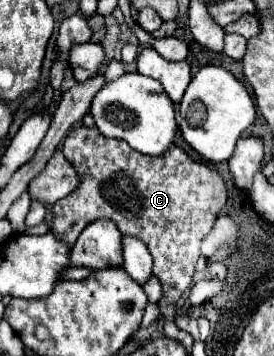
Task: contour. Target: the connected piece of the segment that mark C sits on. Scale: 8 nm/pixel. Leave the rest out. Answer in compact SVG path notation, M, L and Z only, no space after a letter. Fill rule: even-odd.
M83 125L69 131L69 135L63 141L63 155L81 173L81 185L77 187L77 191L67 195L65 199L59 199L53 205L51 231L57 231L57 235L61 235L61 239L65 239L67 243L75 243L87 223L99 217L107 217L115 221L117 229L123 235L133 235L141 239L153 255L153 275L163 285L163 297L157 303L161 315L165 319L173 317L173 303L177 303L177 299L191 285L195 263L201 255L201 239L213 229L221 209L227 203L227 189L221 175L211 173L211 167L205 163L191 161L191 157L177 145L171 145L163 155L149 157L133 151L127 143L121 143L119 139L103 137L95 127Z

